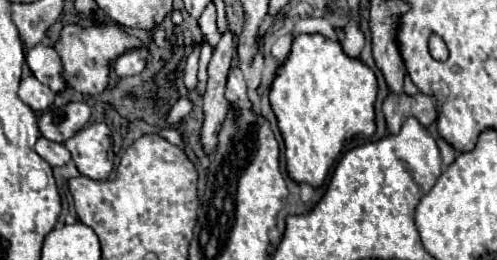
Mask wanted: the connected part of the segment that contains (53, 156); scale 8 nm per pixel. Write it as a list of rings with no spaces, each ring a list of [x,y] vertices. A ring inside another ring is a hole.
[[[40,137],[38,141],[36,141],[36,147],[34,147],[34,151],[44,159],[44,161],[48,161],[52,167],[60,167],[60,165],[66,165],[66,163],[70,163],[70,151],[62,145],[62,143],[54,143],[54,141],[48,141],[48,139],[44,139],[44,137]]]

